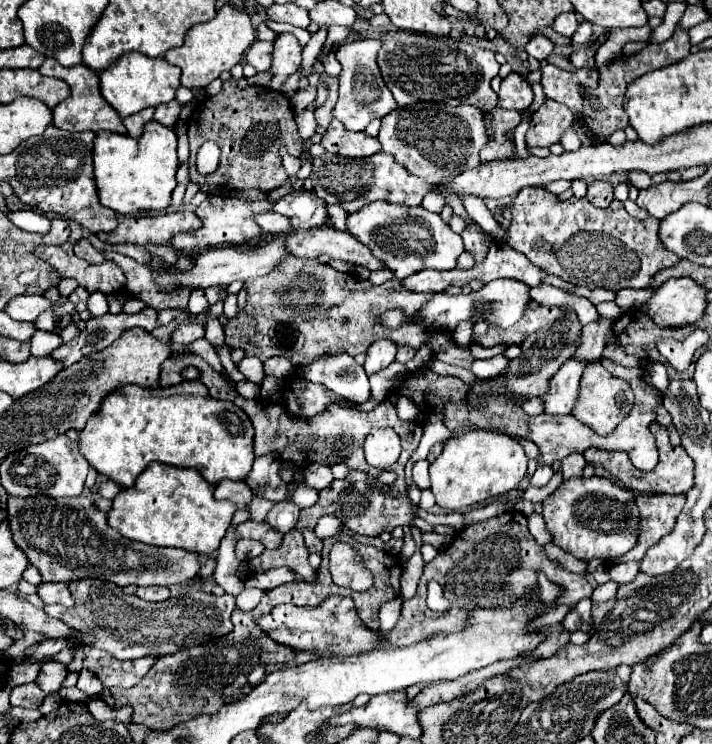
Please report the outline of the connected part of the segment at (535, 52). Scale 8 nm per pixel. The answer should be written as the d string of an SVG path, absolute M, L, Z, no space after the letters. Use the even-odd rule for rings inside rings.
M536 34L536 38L532 38L528 44L526 44L526 52L528 56L536 58L536 60L546 60L550 54L552 54L552 40L546 38L544 34Z

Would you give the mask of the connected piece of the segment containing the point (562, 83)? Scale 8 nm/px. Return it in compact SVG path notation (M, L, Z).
M546 64L542 68L542 86L544 86L544 94L546 98L552 98L556 102L566 104L574 114L580 114L580 106L584 102L580 102L580 85L588 86L588 88L596 88L598 86L597 69L587 70L585 68L578 69L574 73L564 72L552 64Z

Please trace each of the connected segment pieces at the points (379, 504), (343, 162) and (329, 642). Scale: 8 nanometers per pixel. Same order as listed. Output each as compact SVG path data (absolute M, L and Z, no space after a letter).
M350 470L346 480L334 480L330 488L324 488L320 492L320 500L314 506L302 510L300 520L298 520L298 530L302 532L304 542L306 542L310 552L322 552L320 540L314 536L314 526L316 526L316 520L326 516L326 514L342 516L346 526L352 528L354 534L378 536L378 534L382 534L386 530L392 532L396 526L412 524L416 510L418 510L418 506L412 506L408 498L388 498L388 496L384 496L384 492L372 490L372 488L366 486L366 474L364 472Z
M306 140L304 156L310 158L310 164L312 164L312 172L310 172L310 180L314 184L312 190L316 192L318 198L324 198L328 204L338 204L346 212L360 210L360 206L376 202L376 200L418 206L422 202L424 194L432 188L428 182L412 176L404 166L400 166L386 152L378 152L368 158L344 158L344 156L326 152L322 158L312 158L310 146L312 146L312 140Z
M332 596L324 600L318 608L302 608L294 604L280 604L274 606L272 612L258 618L256 624L264 634L268 634L274 642L314 652L316 656L322 654L366 654L376 648L376 632L364 630L360 626L360 618L356 618L356 608L352 606L350 598L344 596Z

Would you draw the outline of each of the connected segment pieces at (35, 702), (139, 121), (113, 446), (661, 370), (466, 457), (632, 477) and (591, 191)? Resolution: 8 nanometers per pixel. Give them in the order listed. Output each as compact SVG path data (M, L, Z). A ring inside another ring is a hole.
M36 682L14 686L10 694L10 706L20 706L20 708L40 708L44 700L44 692Z
M148 108L148 110L136 112L136 114L128 116L128 118L124 118L124 126L126 126L128 134L130 134L132 138L138 138L138 136L142 134L142 128L144 128L144 124L152 120L152 114L154 114L154 108Z
M198 380L182 382L170 388L142 388L142 386L122 386L108 394L102 406L88 418L86 428L80 432L80 454L88 464L108 480L118 486L132 486L134 480L144 472L150 462L162 462L170 466L196 468L210 484L220 480L244 480L254 464L252 450L254 428L250 418L232 402L216 400L208 394L206 386Z
M654 362L654 364L650 366L650 376L652 376L652 384L654 384L660 392L664 392L664 390L668 388L670 380L668 380L668 374L666 374L666 368L664 368L662 362Z
M490 430L460 432L446 440L442 454L430 464L430 490L436 496L436 504L440 508L464 512L476 502L514 490L526 476L526 466L528 458L516 438L508 438L506 434L496 434Z
M654 422L649 429L656 438L656 444L660 450L660 460L652 472L636 470L626 452L608 452L608 450L598 450L598 448L588 448L584 452L584 458L588 464L604 466L626 490L634 490L638 494L686 494L694 486L694 462L692 462L692 458L688 458L688 454L684 454L682 446L670 444L668 432L664 426Z
M592 182L588 184L586 198L596 208L608 208L610 202L614 200L614 188L608 182Z

